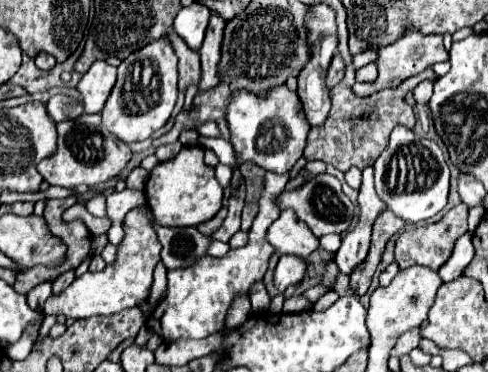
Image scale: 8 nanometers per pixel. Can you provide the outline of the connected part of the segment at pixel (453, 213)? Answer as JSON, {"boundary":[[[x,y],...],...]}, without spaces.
{"boundary":[[[460,203],[458,207],[452,207],[440,221],[404,231],[396,241],[396,263],[400,265],[400,269],[412,267],[412,265],[424,265],[438,271],[440,265],[446,263],[446,259],[450,257],[456,239],[466,231],[468,231],[468,207]]]}

